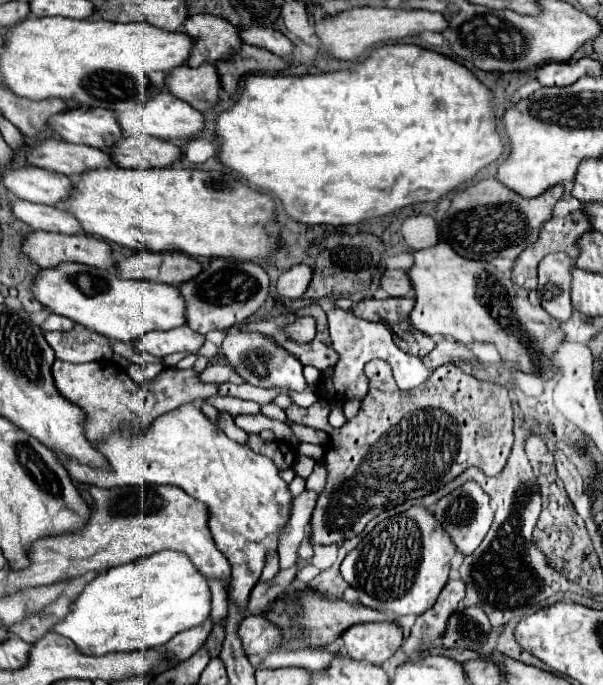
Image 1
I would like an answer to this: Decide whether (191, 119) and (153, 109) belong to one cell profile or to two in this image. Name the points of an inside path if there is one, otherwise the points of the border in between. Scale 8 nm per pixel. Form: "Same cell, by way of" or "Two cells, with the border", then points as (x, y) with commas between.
Same cell, by way of (175, 114)

